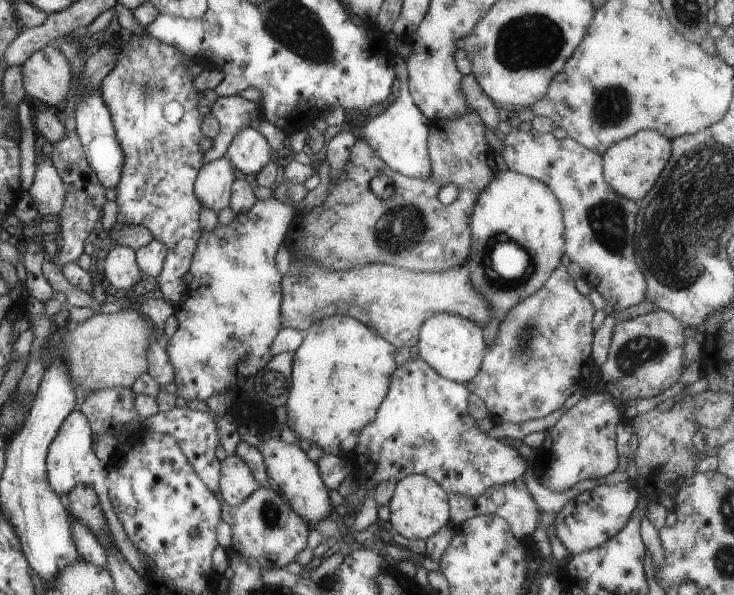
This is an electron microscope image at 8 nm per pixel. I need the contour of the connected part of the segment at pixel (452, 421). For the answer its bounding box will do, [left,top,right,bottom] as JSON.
[343,353,526,515]

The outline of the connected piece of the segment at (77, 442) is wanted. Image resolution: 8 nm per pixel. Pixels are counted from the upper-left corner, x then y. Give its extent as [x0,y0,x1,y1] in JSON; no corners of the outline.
[45,412,144,577]

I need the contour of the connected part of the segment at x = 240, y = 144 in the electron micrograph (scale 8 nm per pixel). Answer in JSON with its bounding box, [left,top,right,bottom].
[226,126,272,179]

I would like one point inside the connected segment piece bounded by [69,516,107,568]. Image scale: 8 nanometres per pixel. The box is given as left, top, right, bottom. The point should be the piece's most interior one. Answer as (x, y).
(89, 550)

